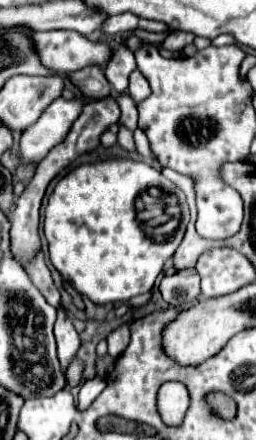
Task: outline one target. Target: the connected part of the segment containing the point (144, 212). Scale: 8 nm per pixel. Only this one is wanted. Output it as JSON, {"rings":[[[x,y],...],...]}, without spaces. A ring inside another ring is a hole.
{"rings":[[[110,159],[84,163],[58,181],[48,199],[44,235],[50,245],[50,261],[62,279],[92,303],[108,305],[126,303],[154,287],[154,281],[162,273],[164,263],[182,243],[188,219],[190,213],[186,195],[158,169],[142,161]]]}

